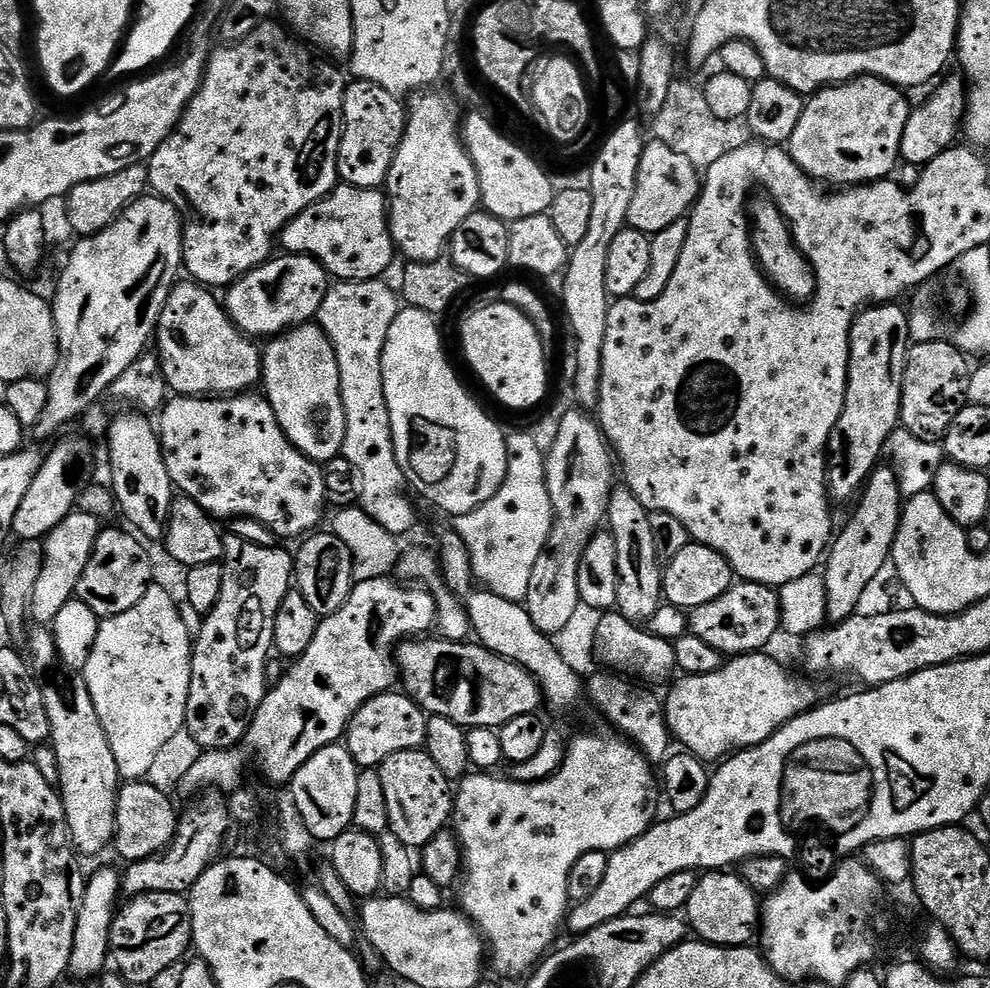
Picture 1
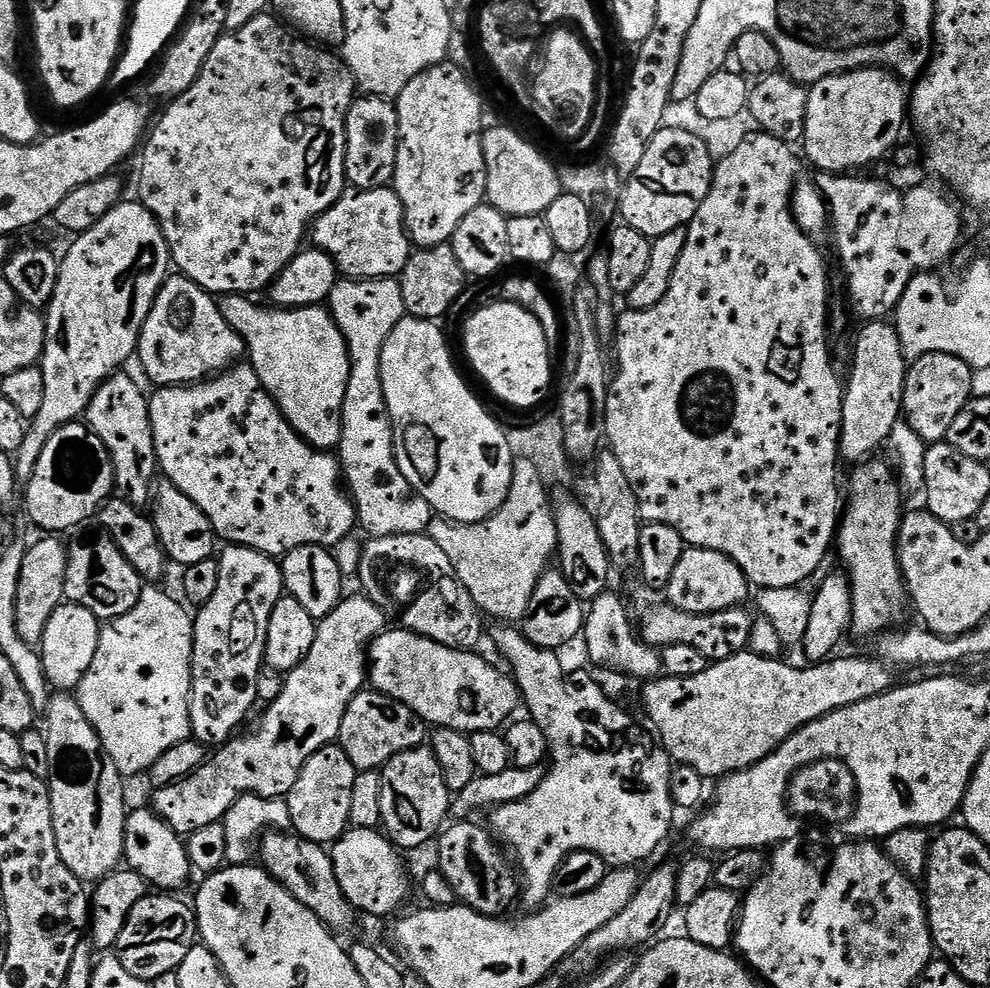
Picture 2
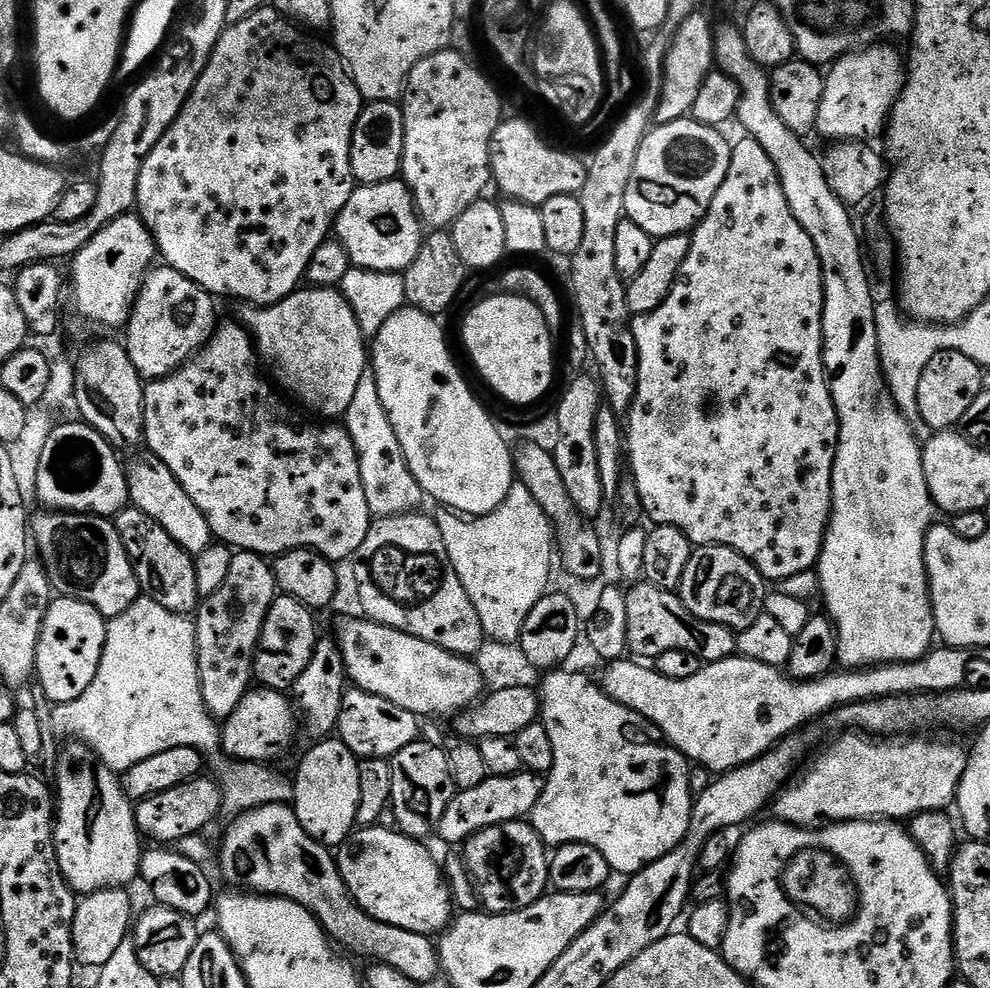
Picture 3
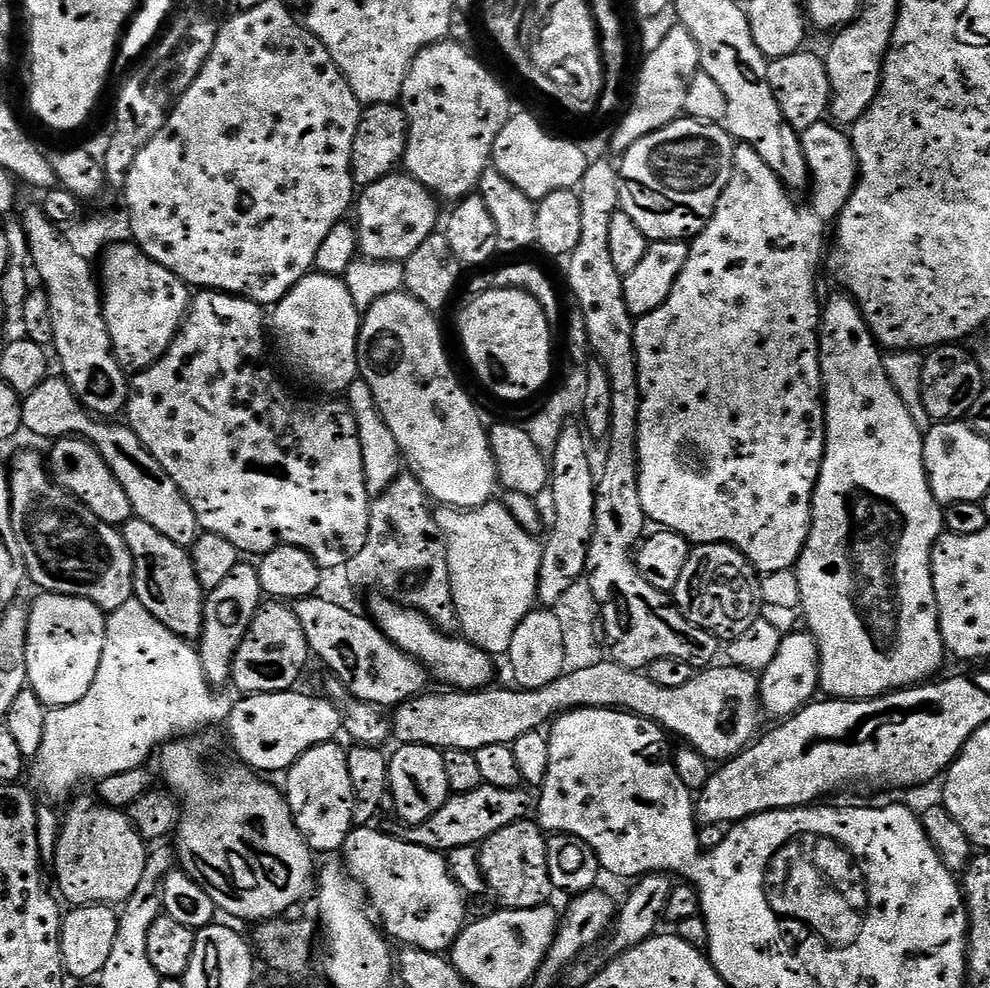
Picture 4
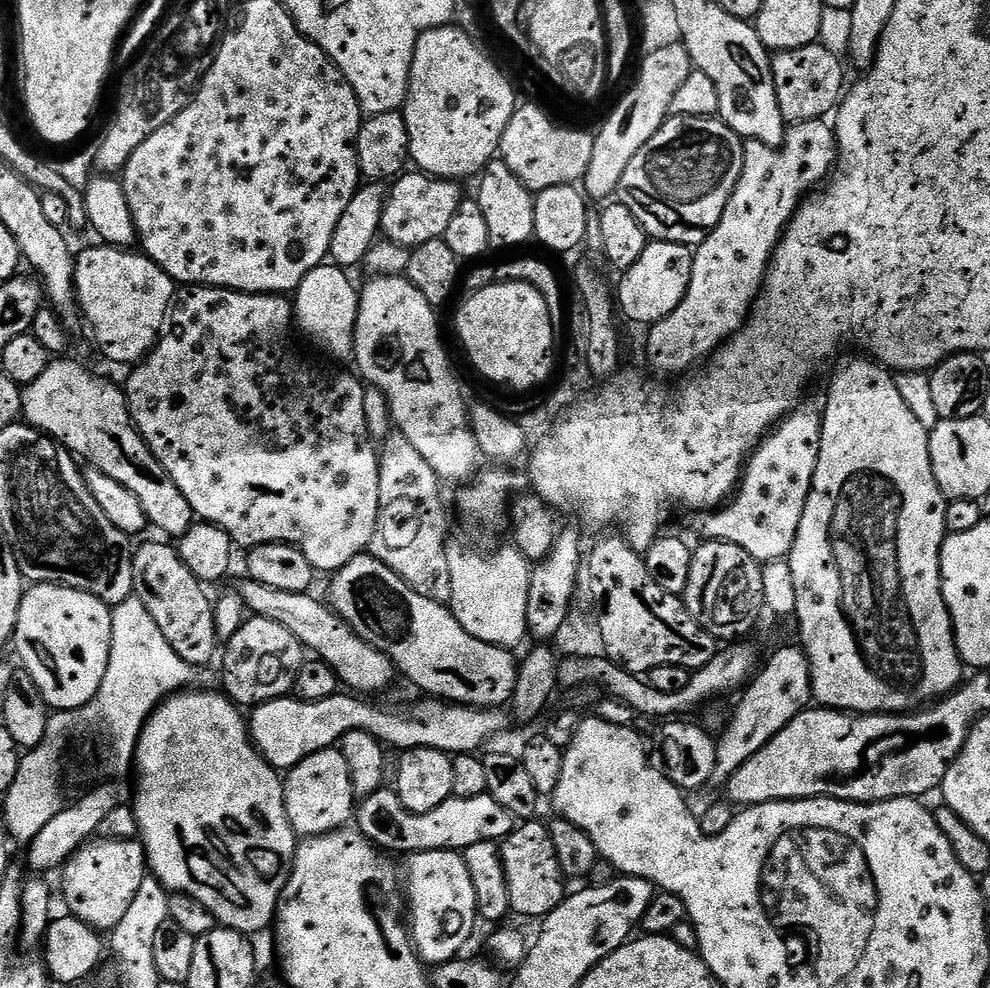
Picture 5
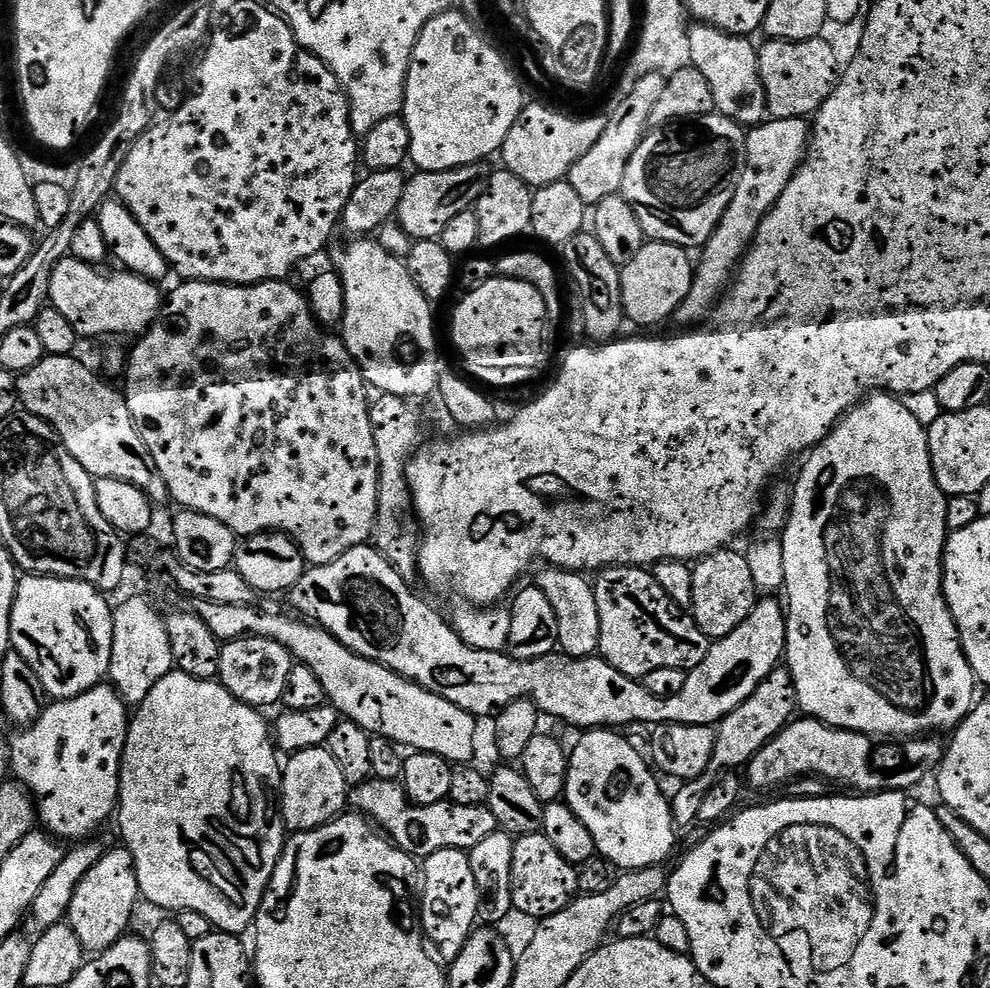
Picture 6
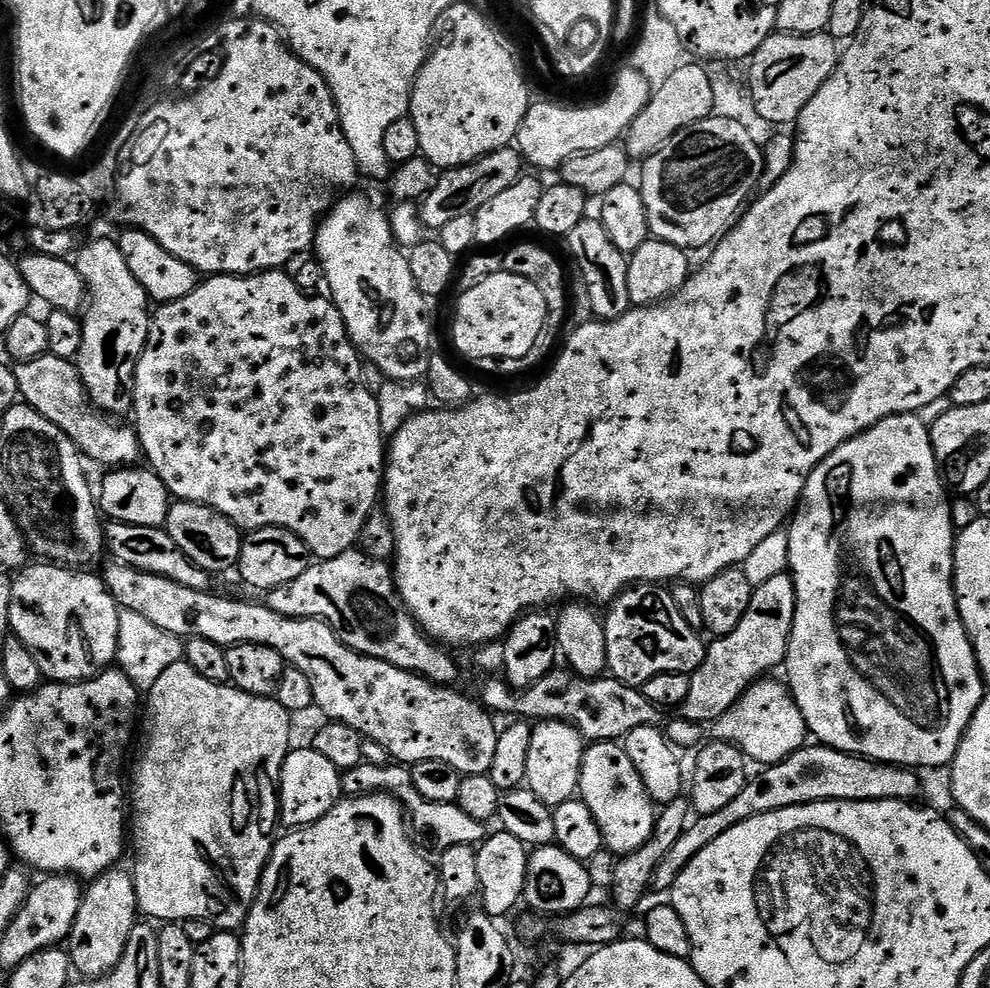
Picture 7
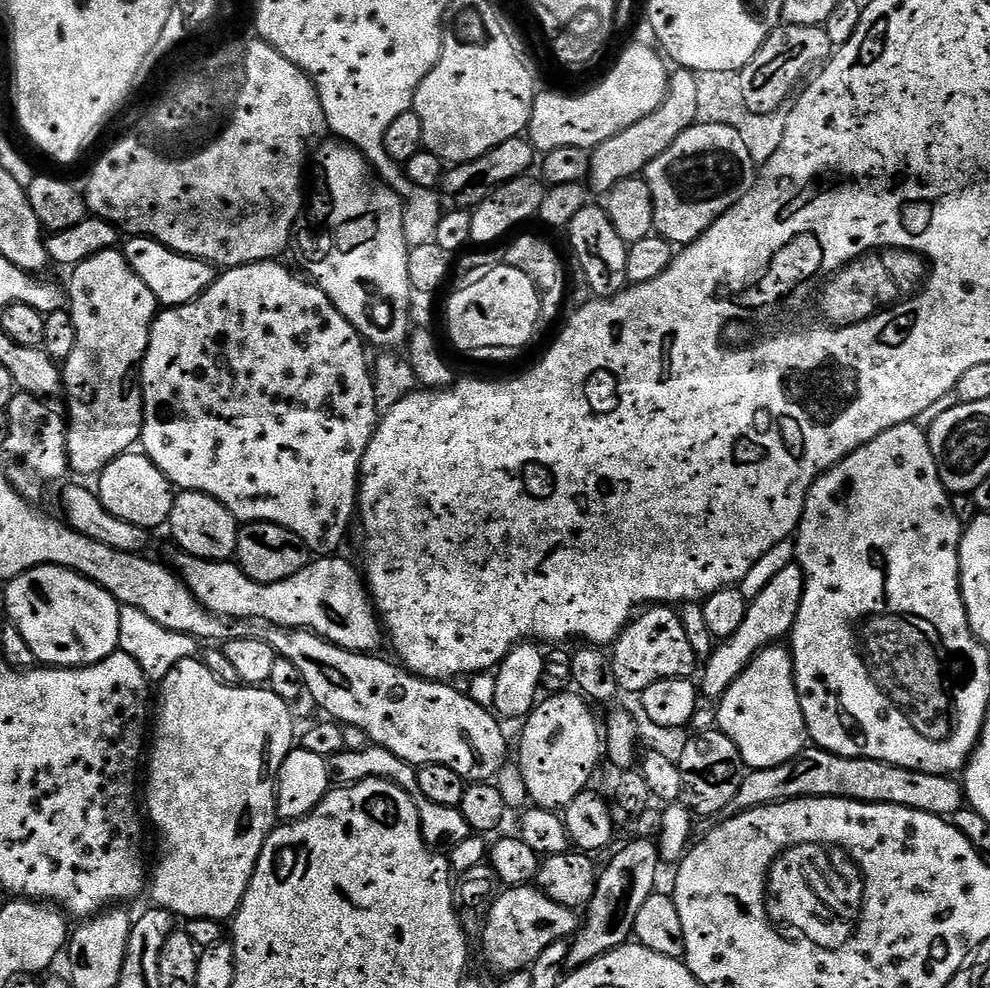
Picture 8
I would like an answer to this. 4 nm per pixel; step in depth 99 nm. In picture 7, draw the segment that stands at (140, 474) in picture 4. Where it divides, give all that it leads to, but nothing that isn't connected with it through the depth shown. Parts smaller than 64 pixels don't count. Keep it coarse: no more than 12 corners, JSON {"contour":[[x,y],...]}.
{"contour":[[73,361],[16,364],[20,400],[89,461],[132,466],[135,427],[88,399]]}

